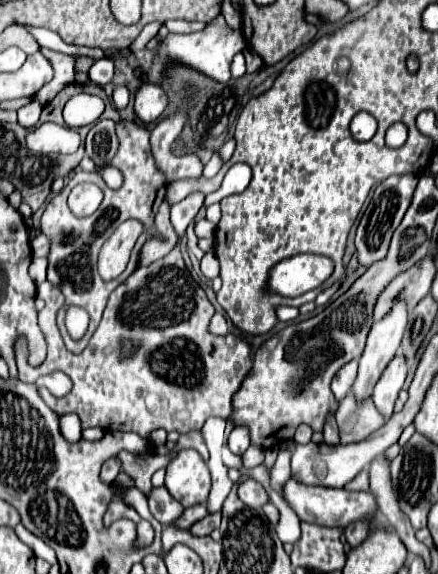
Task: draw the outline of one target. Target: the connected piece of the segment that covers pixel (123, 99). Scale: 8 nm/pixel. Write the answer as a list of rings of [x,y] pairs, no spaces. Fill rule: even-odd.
[[[117,86],[115,90],[113,90],[113,102],[115,102],[115,106],[121,110],[121,108],[125,108],[127,104],[129,104],[129,88],[127,86]]]

